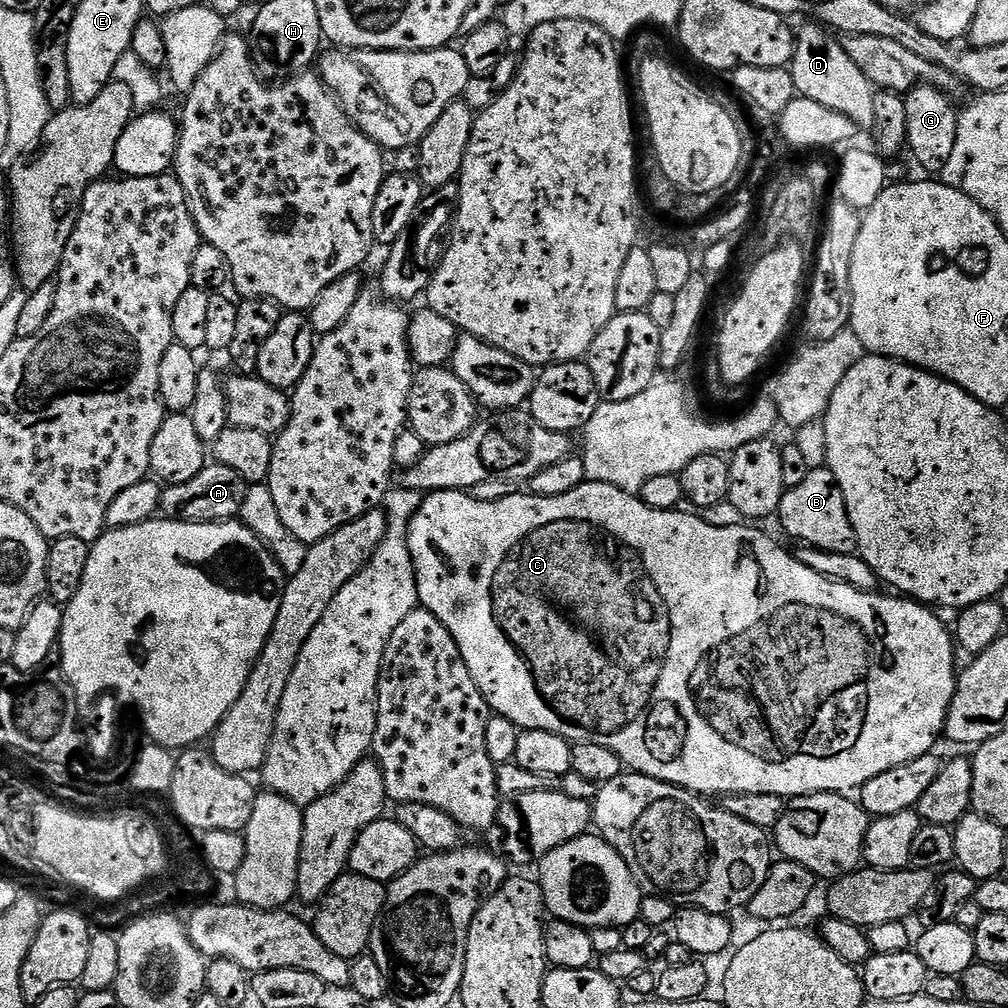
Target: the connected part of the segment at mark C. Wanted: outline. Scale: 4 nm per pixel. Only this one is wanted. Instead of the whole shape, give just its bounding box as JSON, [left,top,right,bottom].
[408,482,958,798]

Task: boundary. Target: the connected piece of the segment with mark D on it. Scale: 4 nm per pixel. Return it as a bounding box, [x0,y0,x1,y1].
[790,22,876,129]

